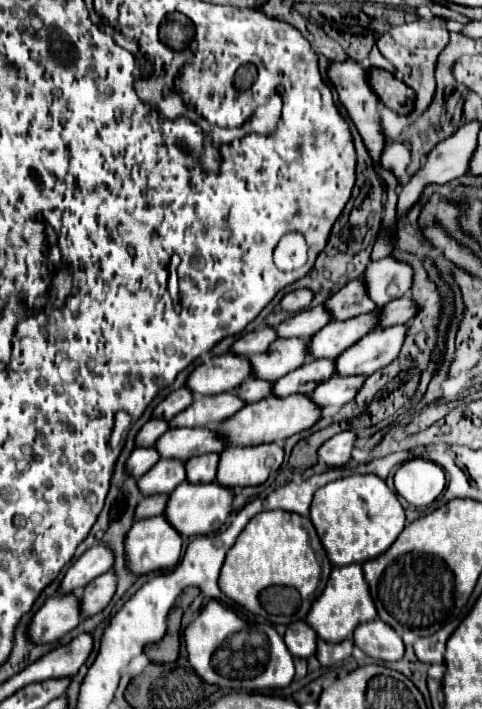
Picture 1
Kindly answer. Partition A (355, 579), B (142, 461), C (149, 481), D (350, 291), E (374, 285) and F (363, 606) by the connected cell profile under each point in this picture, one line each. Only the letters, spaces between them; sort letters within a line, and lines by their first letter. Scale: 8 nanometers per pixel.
A F
B
C
D
E

